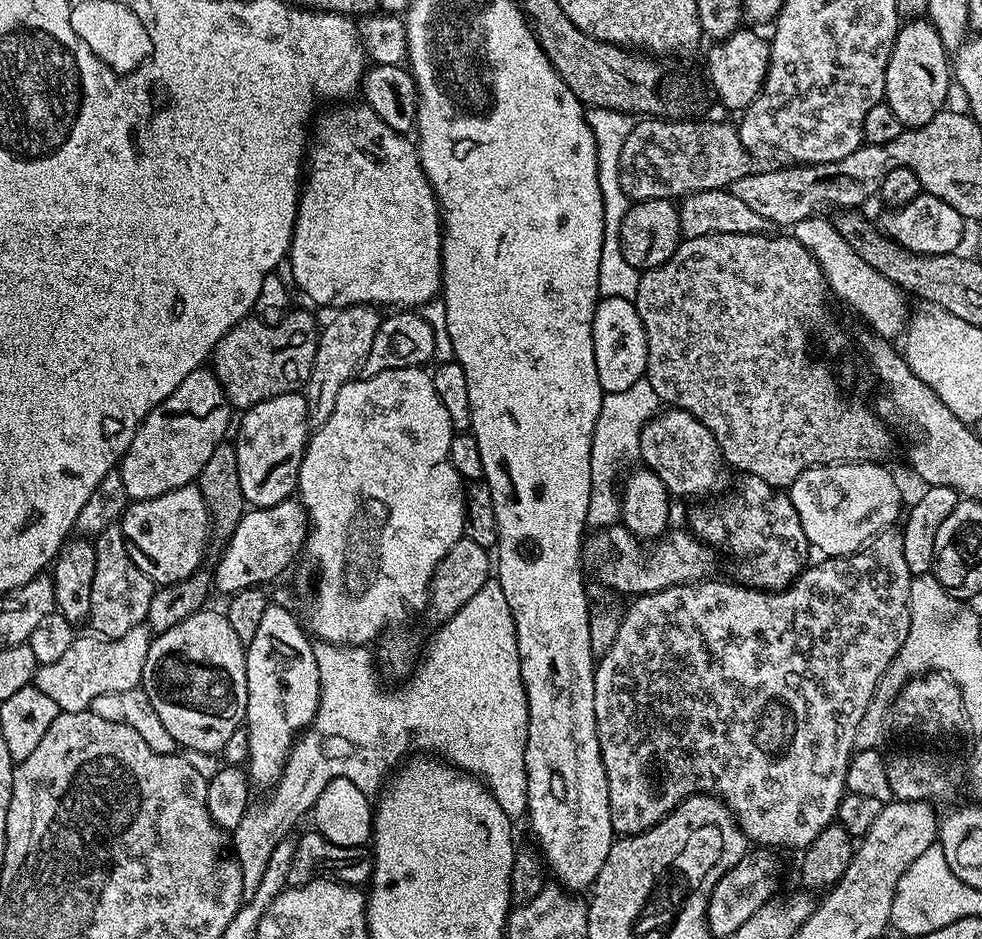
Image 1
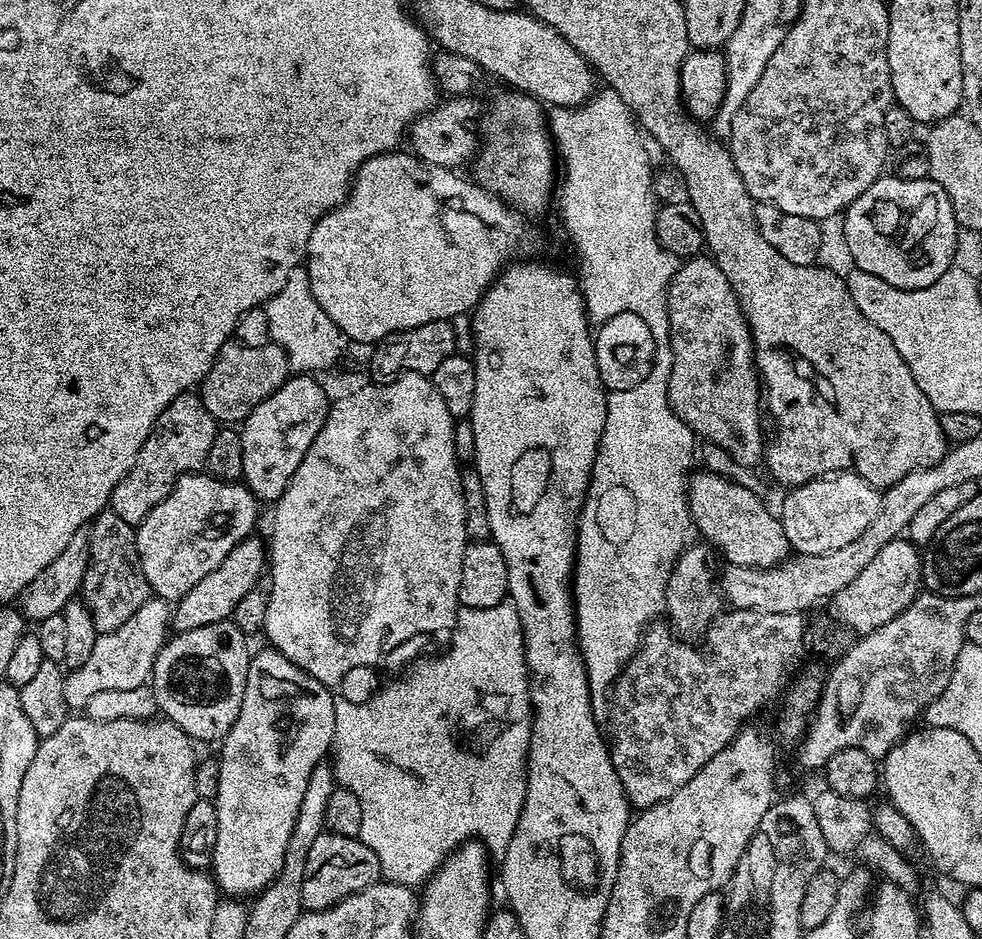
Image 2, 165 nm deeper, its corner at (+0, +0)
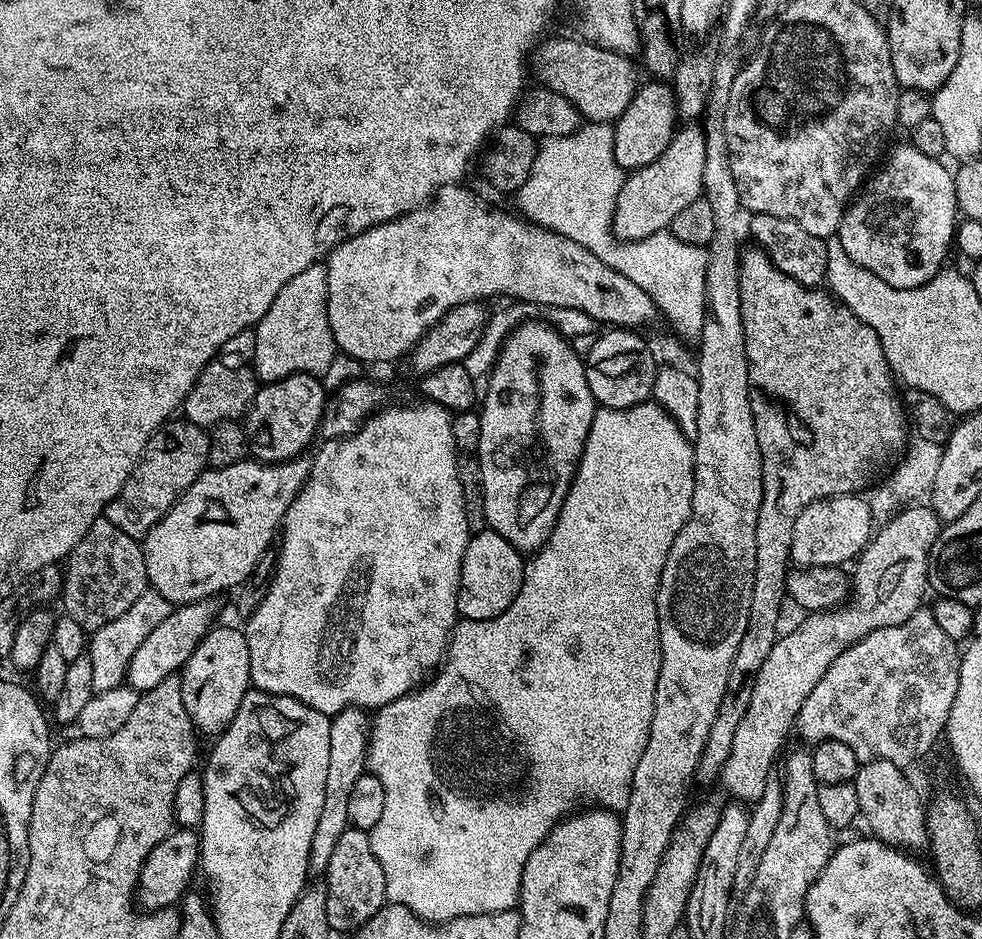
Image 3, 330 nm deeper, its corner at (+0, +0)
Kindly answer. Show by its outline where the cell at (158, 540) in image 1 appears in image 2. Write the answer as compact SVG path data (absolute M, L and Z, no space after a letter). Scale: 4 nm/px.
M189 474L183 476L178 483L150 510L150 514L136 528L136 545L142 562L142 574L146 574L146 582L159 599L169 602L179 602L210 570L216 569L238 546L238 542L249 539L256 528L256 519L260 516L261 505L255 494L243 482L218 480L207 474Z

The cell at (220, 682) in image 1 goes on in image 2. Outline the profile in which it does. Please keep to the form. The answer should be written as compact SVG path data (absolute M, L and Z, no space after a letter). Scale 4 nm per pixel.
M231 619L177 632L165 640L150 677L163 719L177 724L193 741L223 741L242 706L250 659L248 642L249 637Z

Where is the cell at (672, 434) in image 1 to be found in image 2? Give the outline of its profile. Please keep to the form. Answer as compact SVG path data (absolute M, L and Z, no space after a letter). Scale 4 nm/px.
M698 472L688 482L688 509L692 523L695 531L700 531L709 540L709 545L720 548L728 564L772 568L789 559L786 530L782 530L780 517L773 509L771 512L744 484L735 484L716 472Z

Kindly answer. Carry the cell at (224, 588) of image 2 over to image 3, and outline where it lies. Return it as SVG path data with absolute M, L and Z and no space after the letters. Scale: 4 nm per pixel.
M211 598L173 607L172 612L166 614L166 618L158 622L158 626L154 626L142 646L134 650L134 658L130 658L126 677L128 687L133 688L137 694L143 694L154 690L158 682L177 675L190 658L190 654L194 654L196 647L204 641L204 635L217 623L216 603L217 601Z

